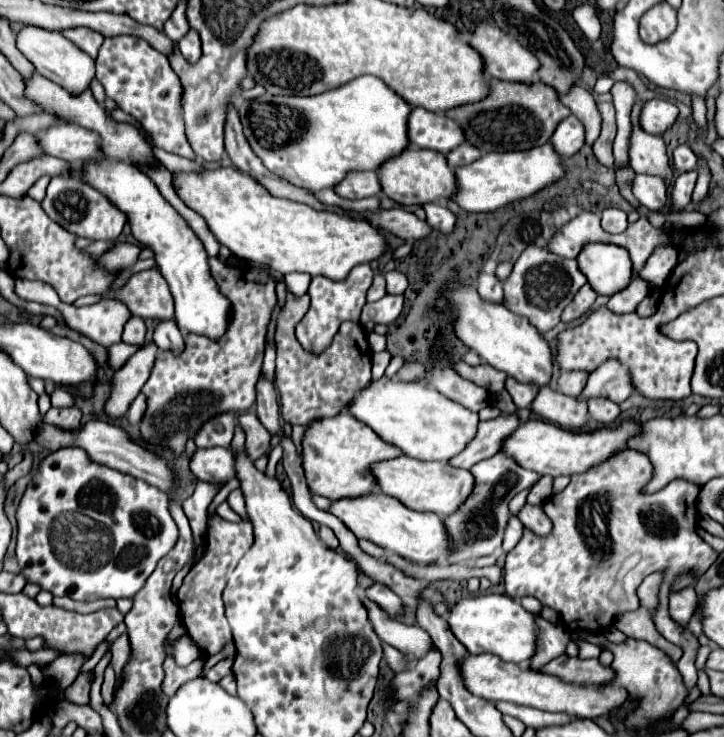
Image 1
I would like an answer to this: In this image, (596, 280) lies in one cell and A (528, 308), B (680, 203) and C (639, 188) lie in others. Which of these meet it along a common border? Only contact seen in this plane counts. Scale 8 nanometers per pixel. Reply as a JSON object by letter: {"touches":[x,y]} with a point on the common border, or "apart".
{"A":{"touches":[581,271]},"B":"apart","C":"apart"}

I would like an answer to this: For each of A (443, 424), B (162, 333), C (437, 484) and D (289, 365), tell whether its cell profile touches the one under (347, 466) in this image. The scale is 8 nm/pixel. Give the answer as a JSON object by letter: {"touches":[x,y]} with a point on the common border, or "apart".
{"A":{"touches":[375,431]},"B":"apart","C":{"touches":[380,462]},"D":{"touches":[325,417]}}

